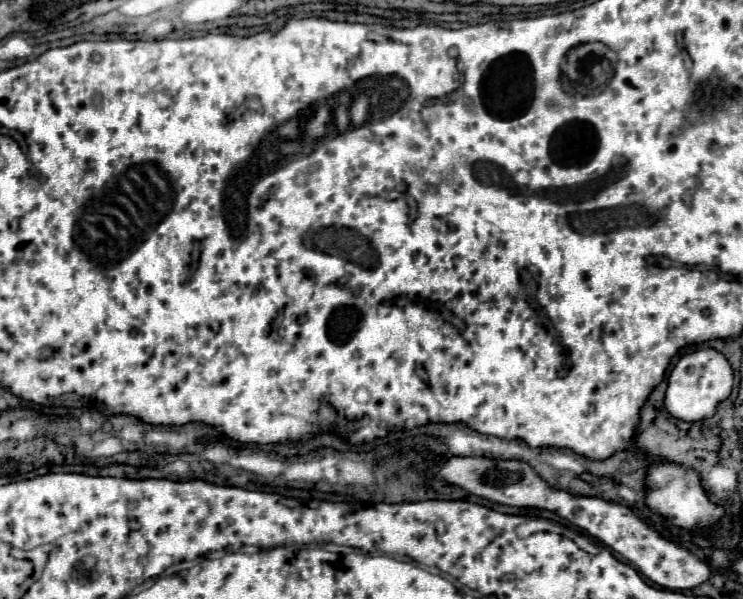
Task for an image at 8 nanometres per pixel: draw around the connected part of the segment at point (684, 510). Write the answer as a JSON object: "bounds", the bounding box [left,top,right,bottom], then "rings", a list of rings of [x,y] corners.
{"bounds":[646,461,724,529],"rings":[[[652,461],[652,467],[648,469],[646,479],[648,479],[648,487],[650,487],[650,495],[646,497],[646,503],[660,515],[672,519],[672,523],[678,527],[698,529],[698,527],[718,521],[724,515],[724,507],[718,507],[708,501],[704,489],[700,487],[698,475],[690,469],[682,469],[680,465],[672,465],[672,463]]]}

